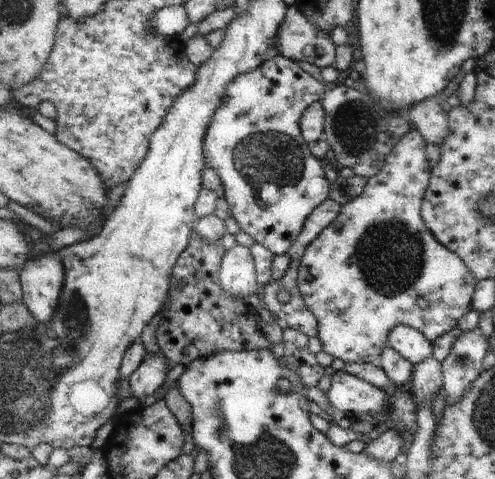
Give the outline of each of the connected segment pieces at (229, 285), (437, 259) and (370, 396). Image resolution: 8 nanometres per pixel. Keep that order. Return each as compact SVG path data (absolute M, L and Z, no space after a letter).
M236 244L223 256L219 280L223 290L235 298L245 301L247 296L257 293L260 296L261 284L257 280L255 258L251 248Z
M412 128L399 144L395 145L391 153L387 153L385 164L379 174L368 179L365 192L359 198L342 205L341 214L330 224L321 234L307 247L305 256L301 258L301 266L299 266L298 285L301 294L307 306L311 308L311 312L315 314L319 322L320 342L324 352L329 353L334 358L341 359L344 363L371 363L377 364L379 356L383 354L383 350L388 347L388 338L391 331L399 325L407 325L422 332L431 342L441 338L448 332L454 331L459 326L459 320L474 309L473 295L475 294L478 283L475 274L465 264L465 261L453 251L443 246L438 238L433 236L433 232L427 228L425 220L423 220L422 206L427 190L430 188L430 180L432 176L432 166L427 158L427 140L416 128Z
M336 371L327 390L328 402L347 418L388 410L388 390L377 388L352 374Z

